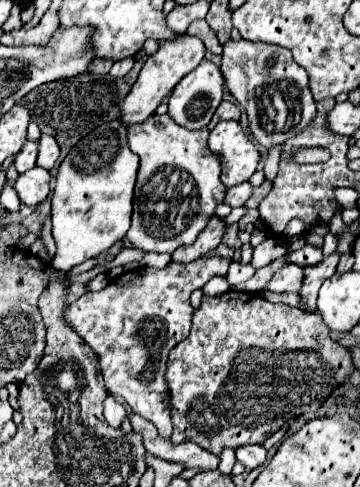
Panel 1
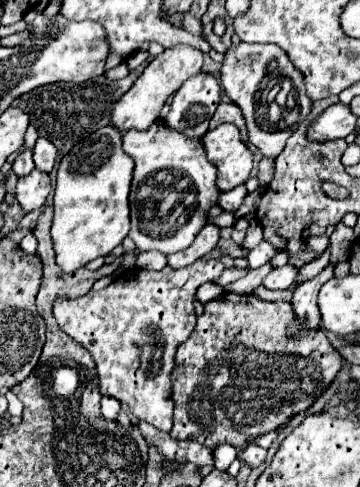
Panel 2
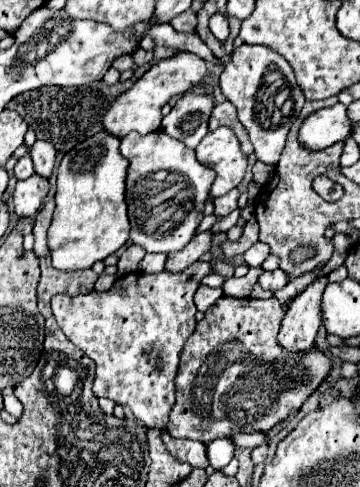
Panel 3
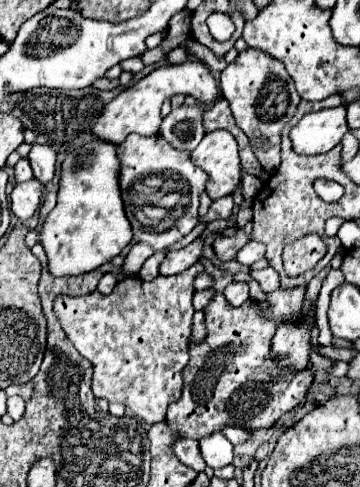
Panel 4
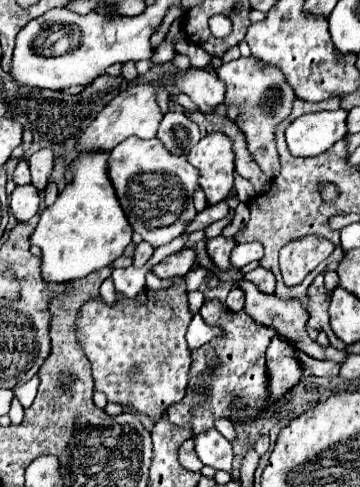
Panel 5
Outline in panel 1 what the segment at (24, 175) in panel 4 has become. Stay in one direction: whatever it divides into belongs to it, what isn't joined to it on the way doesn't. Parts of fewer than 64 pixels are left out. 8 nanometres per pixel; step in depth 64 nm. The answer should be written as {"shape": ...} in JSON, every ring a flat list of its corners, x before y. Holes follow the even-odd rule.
{"shape":[[26,142,24,148,18,152,18,156,14,160,14,166,16,166,18,174,24,174,26,170,36,166,36,148,38,148,36,142]]}

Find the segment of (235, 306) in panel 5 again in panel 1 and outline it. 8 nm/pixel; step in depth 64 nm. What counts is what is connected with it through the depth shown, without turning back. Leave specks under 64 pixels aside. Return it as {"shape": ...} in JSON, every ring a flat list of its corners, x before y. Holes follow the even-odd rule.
{"shape":[[280,258,280,260,274,260,272,264,268,264,268,266,260,268,260,270,256,270,254,276,252,276,248,282,238,284,238,286,232,286,232,290,240,290,240,292,258,292,258,290,262,290,262,288,268,284,268,276,272,276,272,274,274,274,276,270,280,270,284,264,286,264,286,262,284,262,282,258]]}

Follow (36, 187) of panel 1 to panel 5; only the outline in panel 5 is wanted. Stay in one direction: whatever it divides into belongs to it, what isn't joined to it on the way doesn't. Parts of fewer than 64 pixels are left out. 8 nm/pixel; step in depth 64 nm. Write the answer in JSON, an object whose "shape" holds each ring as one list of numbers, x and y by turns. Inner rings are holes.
{"shape":[[32,184,16,186,10,194,10,210,18,222,28,222,40,208,40,194]]}

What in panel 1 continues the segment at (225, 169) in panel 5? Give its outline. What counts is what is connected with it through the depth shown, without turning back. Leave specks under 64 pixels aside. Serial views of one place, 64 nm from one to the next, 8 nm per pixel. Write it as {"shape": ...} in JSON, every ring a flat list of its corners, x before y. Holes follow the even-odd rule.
{"shape":[[228,120,216,124,216,128,210,130,208,146,212,154,220,156,220,180,222,184,226,184,226,188,248,182,248,178,256,172,260,154,256,146,246,138,238,122]]}

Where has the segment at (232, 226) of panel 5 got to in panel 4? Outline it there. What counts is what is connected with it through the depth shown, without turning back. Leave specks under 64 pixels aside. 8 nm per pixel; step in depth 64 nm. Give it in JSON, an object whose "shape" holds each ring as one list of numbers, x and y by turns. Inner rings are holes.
{"shape":[[242,202,240,210,238,210,238,214,236,214,236,224,234,224,234,228,242,228,242,226,248,224,250,220,252,220,252,208,250,208,246,202]]}

